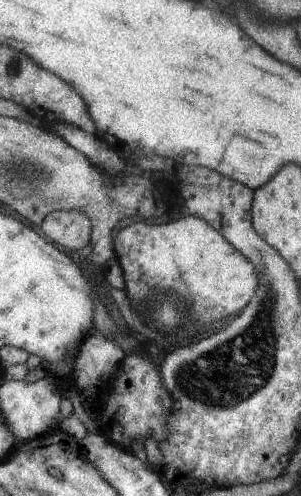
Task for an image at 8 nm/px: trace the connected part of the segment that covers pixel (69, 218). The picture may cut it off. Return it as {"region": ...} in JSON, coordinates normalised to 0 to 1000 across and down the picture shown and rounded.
{"region":[[[176,425],[143,440],[133,464],[179,494],[256,506],[299,488],[302,448],[259,425]]]}

